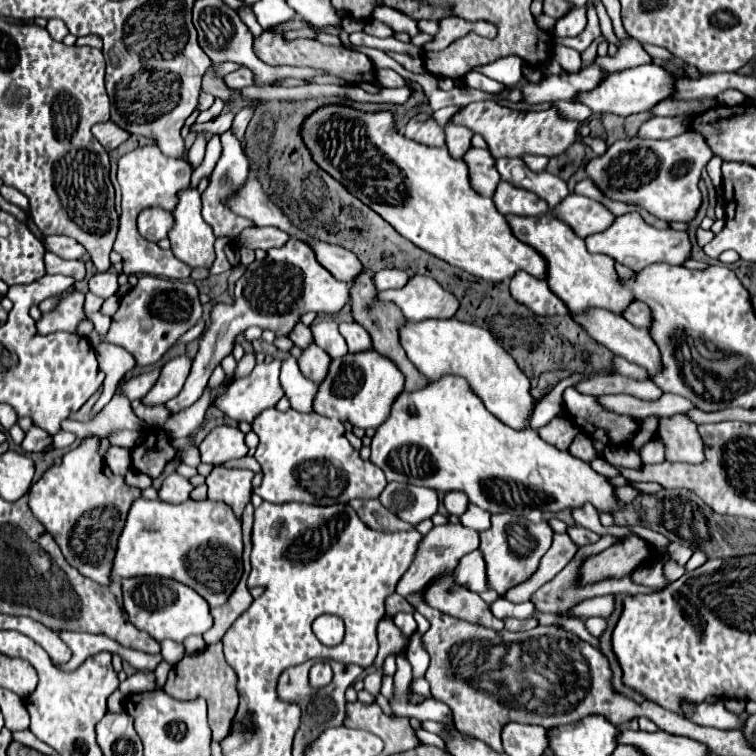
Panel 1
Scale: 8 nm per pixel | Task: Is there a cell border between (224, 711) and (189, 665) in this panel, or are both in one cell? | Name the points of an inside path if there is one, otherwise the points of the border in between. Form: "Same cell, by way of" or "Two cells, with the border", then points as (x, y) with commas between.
Same cell, by way of (210, 686)

